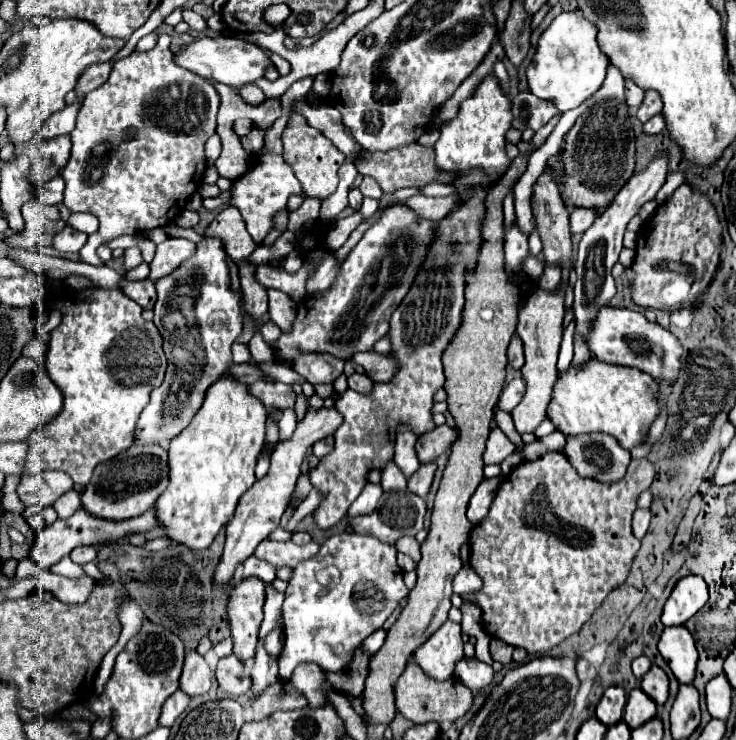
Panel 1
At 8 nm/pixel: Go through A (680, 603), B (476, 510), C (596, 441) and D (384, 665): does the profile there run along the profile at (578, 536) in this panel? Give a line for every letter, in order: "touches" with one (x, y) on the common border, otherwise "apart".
A: apart
B: touches (491, 503)
C: touches (594, 478)
D: touches (469, 534)

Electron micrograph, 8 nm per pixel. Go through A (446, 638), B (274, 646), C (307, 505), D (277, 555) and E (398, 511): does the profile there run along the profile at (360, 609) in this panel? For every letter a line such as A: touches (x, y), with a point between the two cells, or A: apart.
A: apart
B: touches (283, 642)
C: apart
D: touches (309, 558)
E: touches (375, 538)

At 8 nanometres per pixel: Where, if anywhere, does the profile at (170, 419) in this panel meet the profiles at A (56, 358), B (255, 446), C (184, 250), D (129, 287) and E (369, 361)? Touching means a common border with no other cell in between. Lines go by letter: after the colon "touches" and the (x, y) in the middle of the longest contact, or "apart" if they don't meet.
A: touches (159, 385)
B: touches (196, 412)
C: touches (180, 266)
D: touches (156, 296)
E: apart

